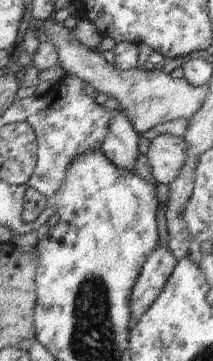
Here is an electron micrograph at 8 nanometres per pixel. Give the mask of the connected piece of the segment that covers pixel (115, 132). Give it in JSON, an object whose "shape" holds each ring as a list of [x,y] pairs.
{"shape":[[[121,110],[114,111],[110,120],[109,132],[102,142],[103,154],[120,169],[132,172],[140,154],[139,135],[133,128],[128,116]]]}

